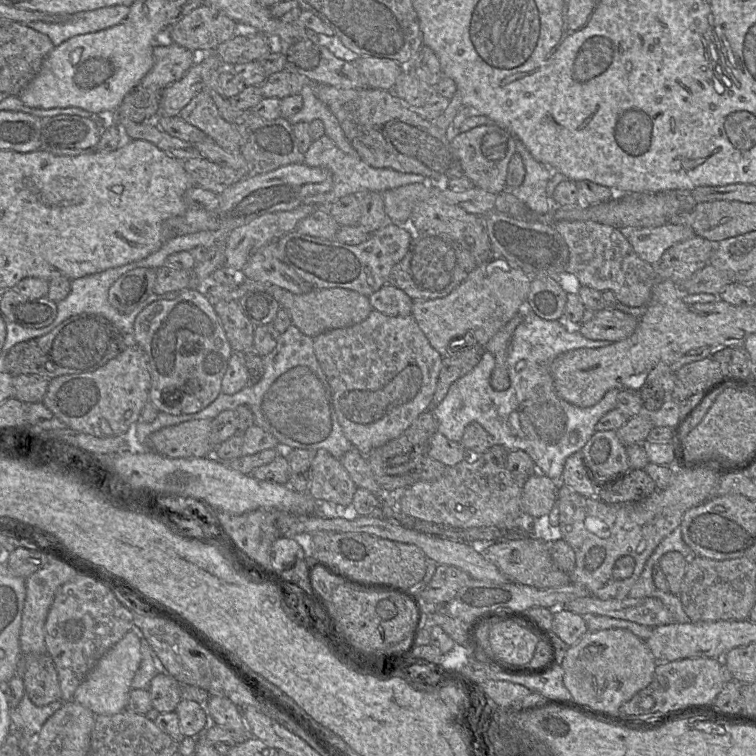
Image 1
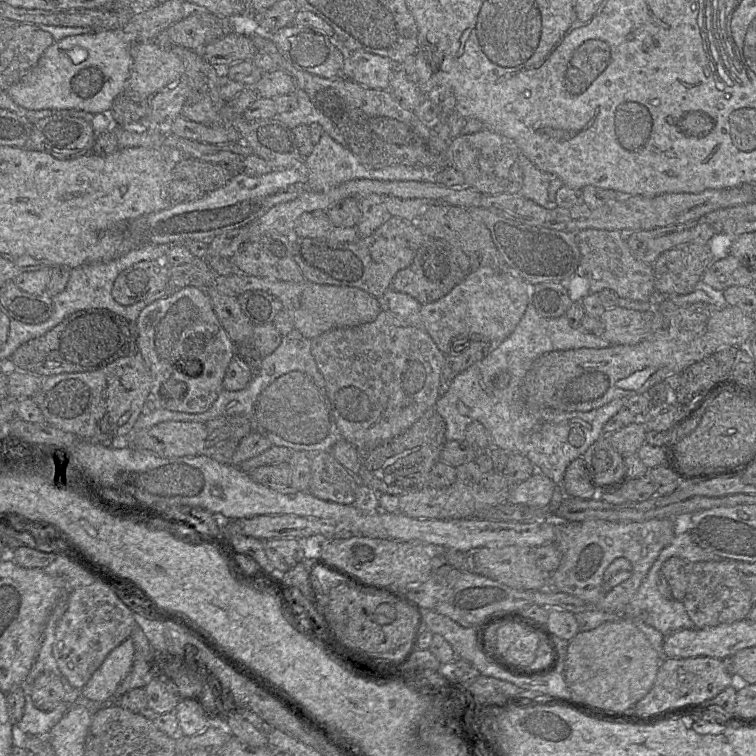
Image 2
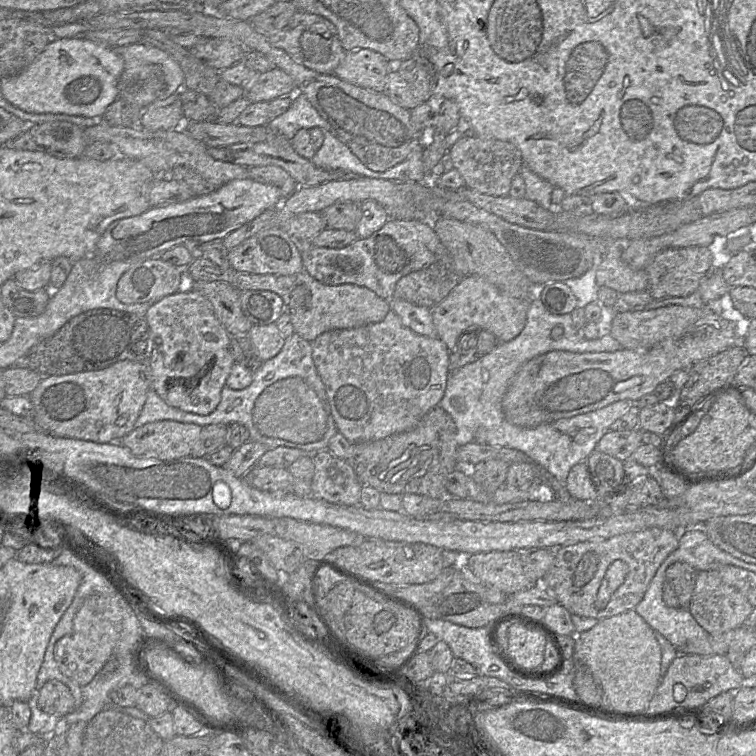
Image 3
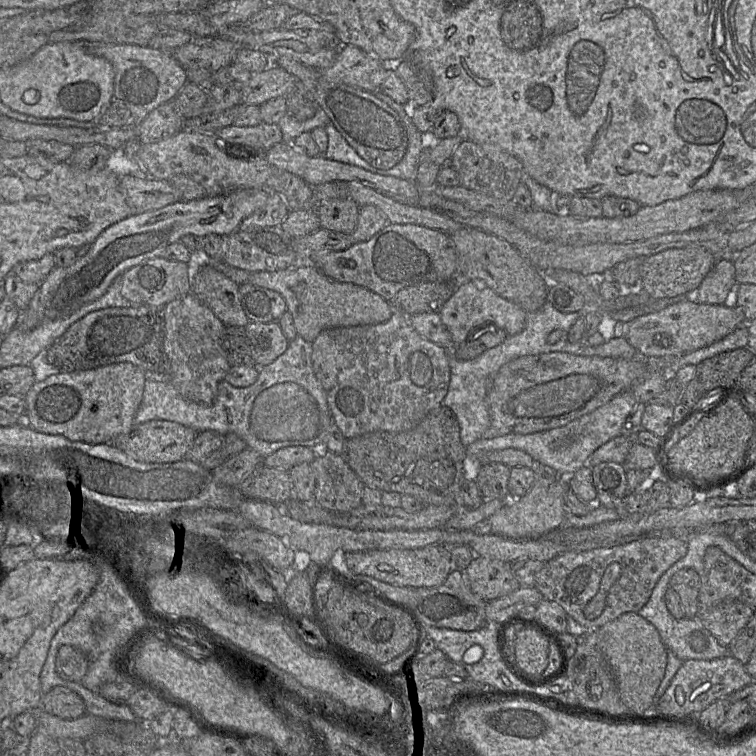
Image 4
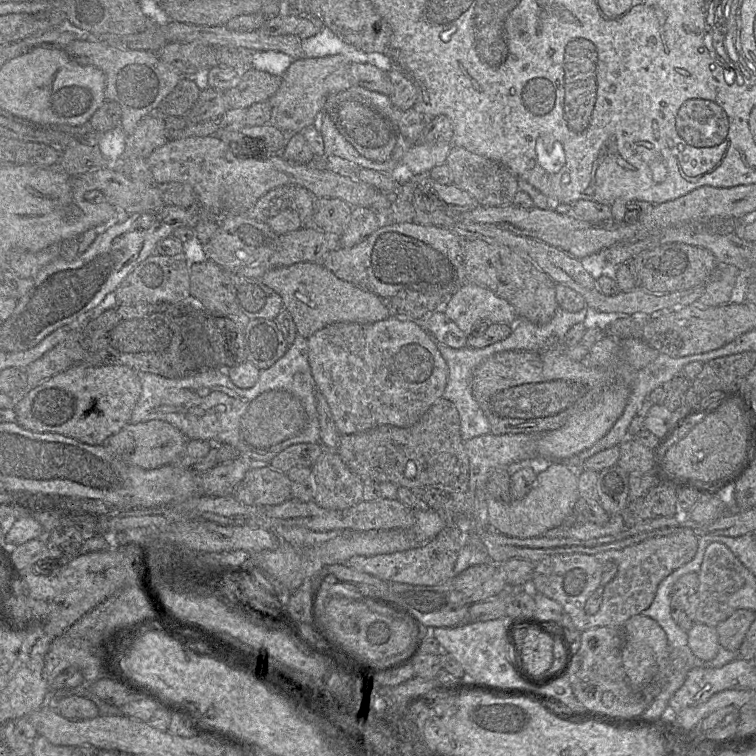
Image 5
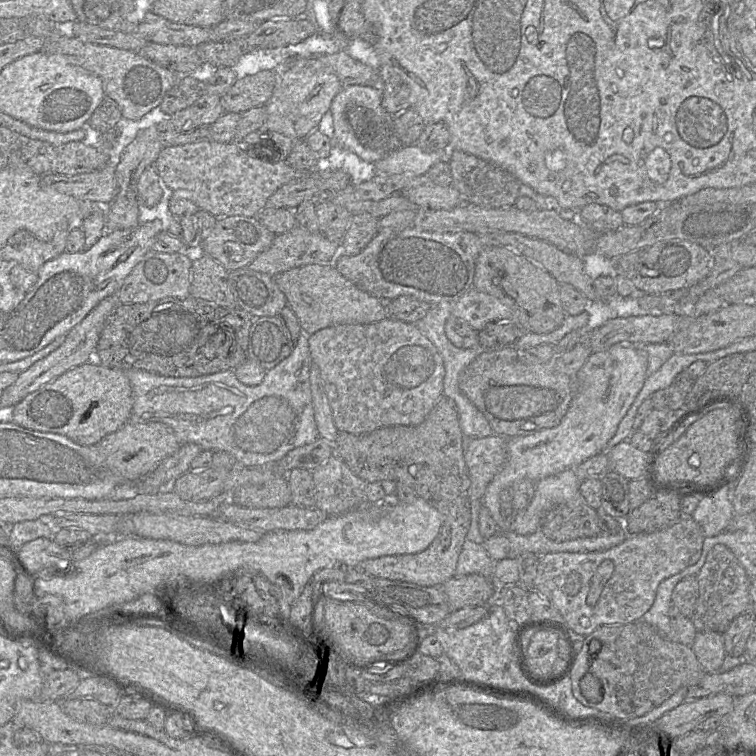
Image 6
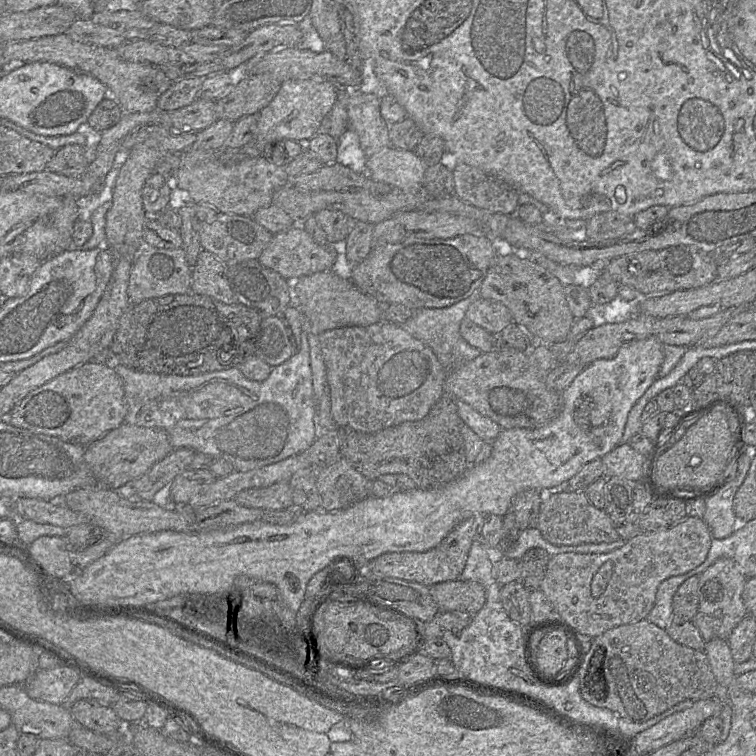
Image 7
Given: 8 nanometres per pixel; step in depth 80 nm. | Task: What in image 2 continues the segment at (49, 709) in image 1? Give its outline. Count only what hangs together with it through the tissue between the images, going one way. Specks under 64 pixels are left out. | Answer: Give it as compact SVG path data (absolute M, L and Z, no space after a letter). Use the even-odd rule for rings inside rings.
M25 687L24 714L21 720L13 725L13 746L16 735L47 737L71 706L62 704L51 711L41 711L34 706L29 688Z

